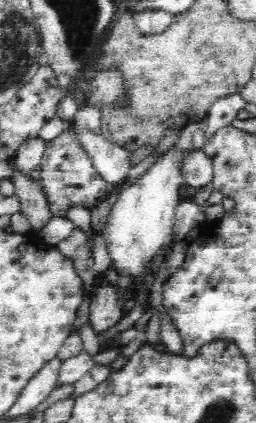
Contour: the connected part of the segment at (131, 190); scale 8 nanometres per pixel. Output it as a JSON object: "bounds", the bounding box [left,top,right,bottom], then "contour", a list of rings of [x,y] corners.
{"bounds":[103,148,192,284],"contour":[[[190,148],[166,150],[144,174],[118,192],[118,198],[112,205],[106,229],[103,231],[111,265],[118,274],[131,276],[135,284],[140,281],[137,276],[141,270],[150,264],[158,250],[167,244],[173,232],[176,207],[185,186],[182,166],[192,152]]]}

